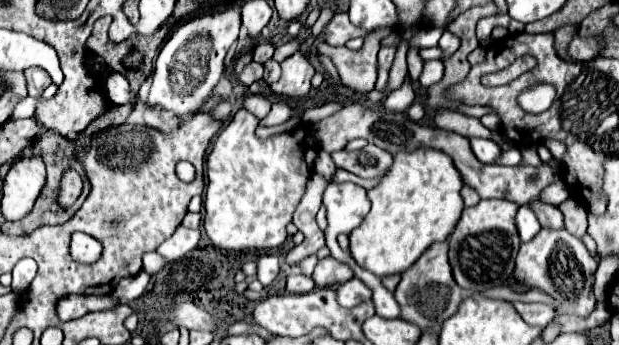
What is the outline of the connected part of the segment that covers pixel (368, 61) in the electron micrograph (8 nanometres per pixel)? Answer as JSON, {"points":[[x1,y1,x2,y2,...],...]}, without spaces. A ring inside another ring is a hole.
{"points":[[379,30,379,34,367,34,361,50,349,48,331,48,329,56,333,58,339,76,347,88,353,92,371,92,377,82,377,52,379,42,391,34,391,30]]}

